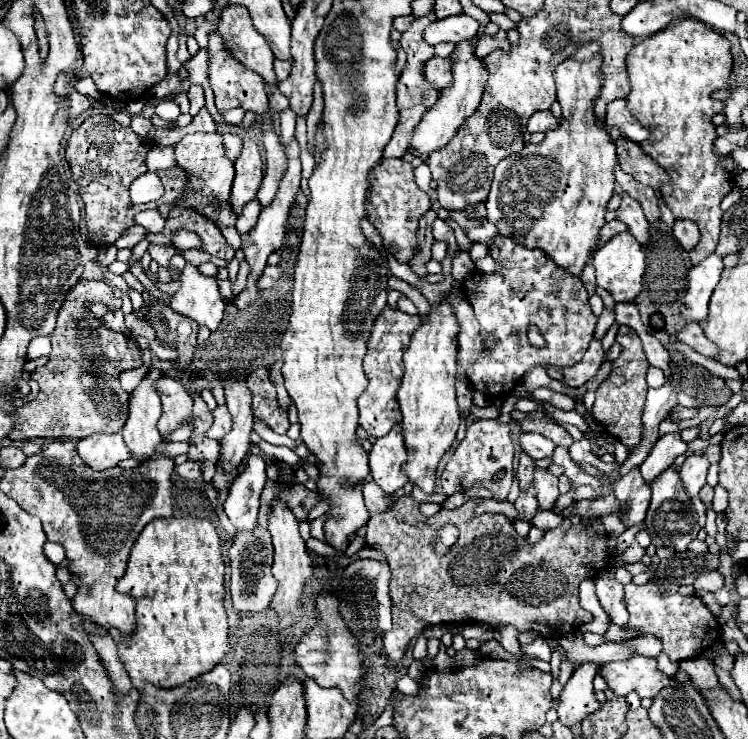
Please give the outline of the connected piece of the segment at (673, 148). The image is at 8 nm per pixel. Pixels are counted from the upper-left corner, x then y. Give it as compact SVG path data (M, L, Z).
M684 18L636 44L626 56L626 70L632 88L626 98L628 110L644 126L652 128L650 138L640 146L672 178L672 186L659 190L660 197L675 218L694 220L700 228L698 247L689 252L692 265L696 266L718 244L720 200L732 190L730 176L712 152L712 142L716 140L712 116L722 112L722 102L710 98L714 90L730 86L730 42L702 20Z

